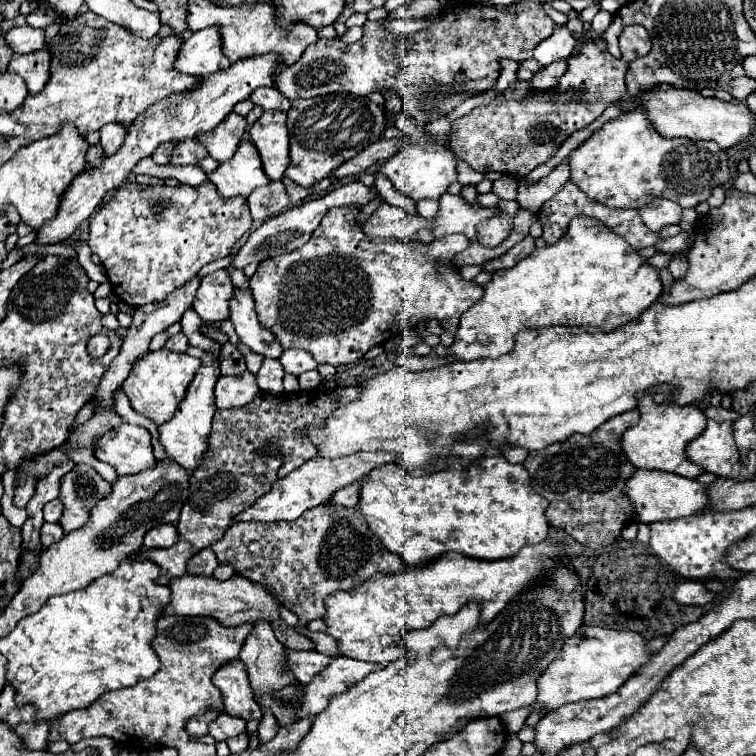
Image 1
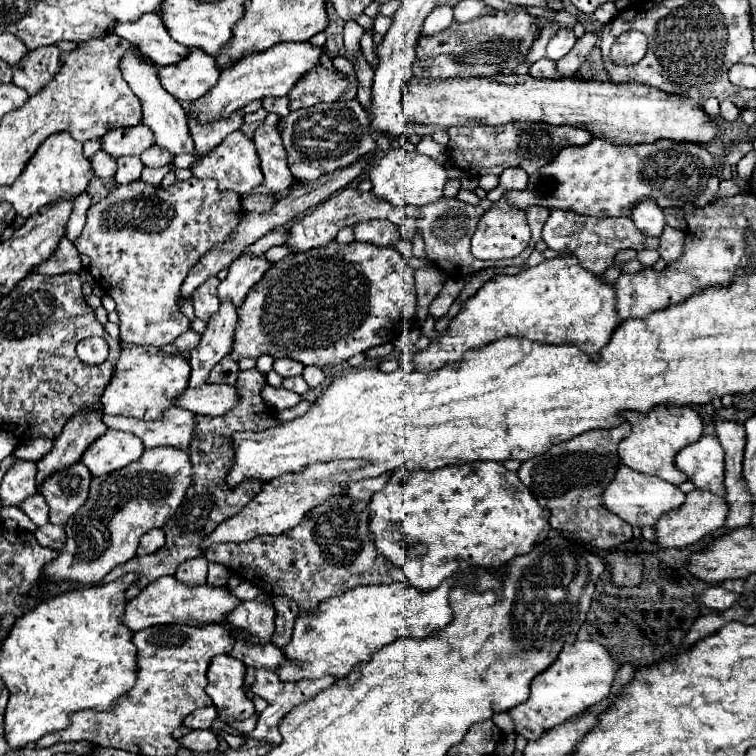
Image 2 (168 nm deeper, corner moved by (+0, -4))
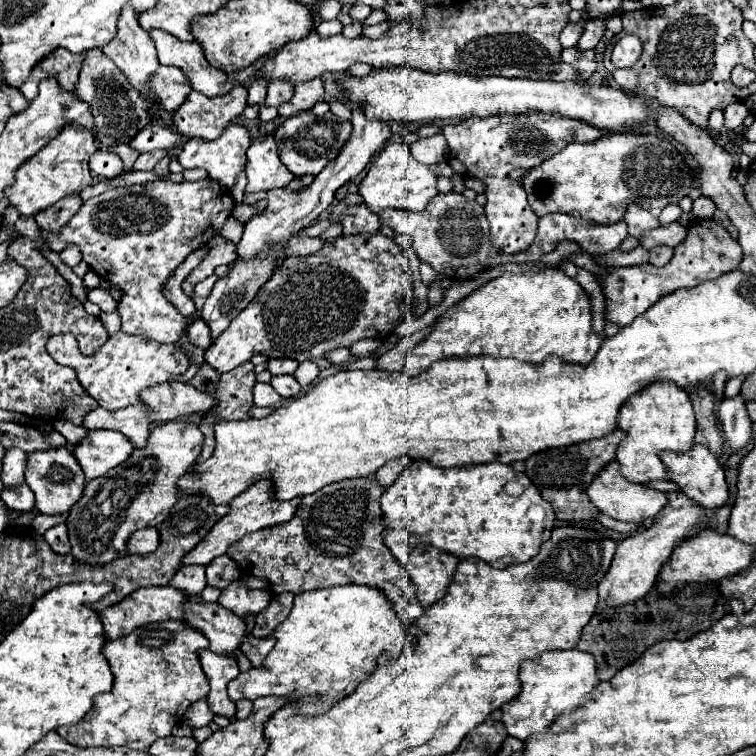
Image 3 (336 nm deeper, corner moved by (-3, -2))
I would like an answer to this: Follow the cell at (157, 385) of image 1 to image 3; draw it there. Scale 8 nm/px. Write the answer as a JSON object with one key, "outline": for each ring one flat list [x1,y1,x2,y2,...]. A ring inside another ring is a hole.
{"outline":[[125,332,111,334,101,350,91,356,83,356,79,352,77,340,71,334,51,336,47,342,47,352,55,362,75,368,79,384,87,390,87,394,93,394,97,404,105,410,119,410,129,404,139,404,141,390,167,382,171,376,185,374,189,366,189,360,179,344,159,344,155,340,145,340]]}

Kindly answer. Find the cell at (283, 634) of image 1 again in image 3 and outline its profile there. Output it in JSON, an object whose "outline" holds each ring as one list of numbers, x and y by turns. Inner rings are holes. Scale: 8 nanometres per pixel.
{"outline":[[283,592,283,594,273,594,273,602,269,602,269,606,257,614,255,618,255,628,251,630,251,634,255,638,267,638,273,634,273,630,289,616,293,608,293,594]]}

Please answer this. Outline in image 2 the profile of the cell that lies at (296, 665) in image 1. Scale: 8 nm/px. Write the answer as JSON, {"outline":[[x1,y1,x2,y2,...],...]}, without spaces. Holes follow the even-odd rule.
{"outline":[[238,634,236,636,236,644,230,652,230,656,242,660,246,666,252,666,252,668,264,668,264,670,270,670,270,672,276,672,280,664,286,662,286,656,284,652,274,646,272,642,268,644,256,644,256,646,250,646,246,644]]}

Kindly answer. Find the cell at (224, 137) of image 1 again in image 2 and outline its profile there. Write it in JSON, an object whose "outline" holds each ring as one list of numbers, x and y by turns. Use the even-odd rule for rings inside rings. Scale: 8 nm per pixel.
{"outline":[[234,112,234,116,228,116,226,120,216,120,210,124,198,124,196,120,188,120,190,136,196,146,196,154,206,156,210,150,214,150,228,134,240,130,244,118,242,112]]}

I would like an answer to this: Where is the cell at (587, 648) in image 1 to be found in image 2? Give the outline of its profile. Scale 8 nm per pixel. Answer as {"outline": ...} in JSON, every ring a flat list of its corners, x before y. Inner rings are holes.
{"outline":[[592,640,568,644,558,654,556,662,532,680,530,698,510,710,516,732,526,736,528,740,536,740,542,732,562,724,566,718,576,716,588,706,602,702,604,698,608,698,618,670,618,660,614,660,612,652,608,648,602,648,602,644]]}

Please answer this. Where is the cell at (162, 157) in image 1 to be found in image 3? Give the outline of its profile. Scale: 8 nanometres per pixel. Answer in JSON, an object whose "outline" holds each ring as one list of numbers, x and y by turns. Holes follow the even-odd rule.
{"outline":[[153,150,153,152,139,154,139,158,137,158,135,164,133,164,133,170,153,170,155,164,157,164,165,154,167,154,165,150]]}

